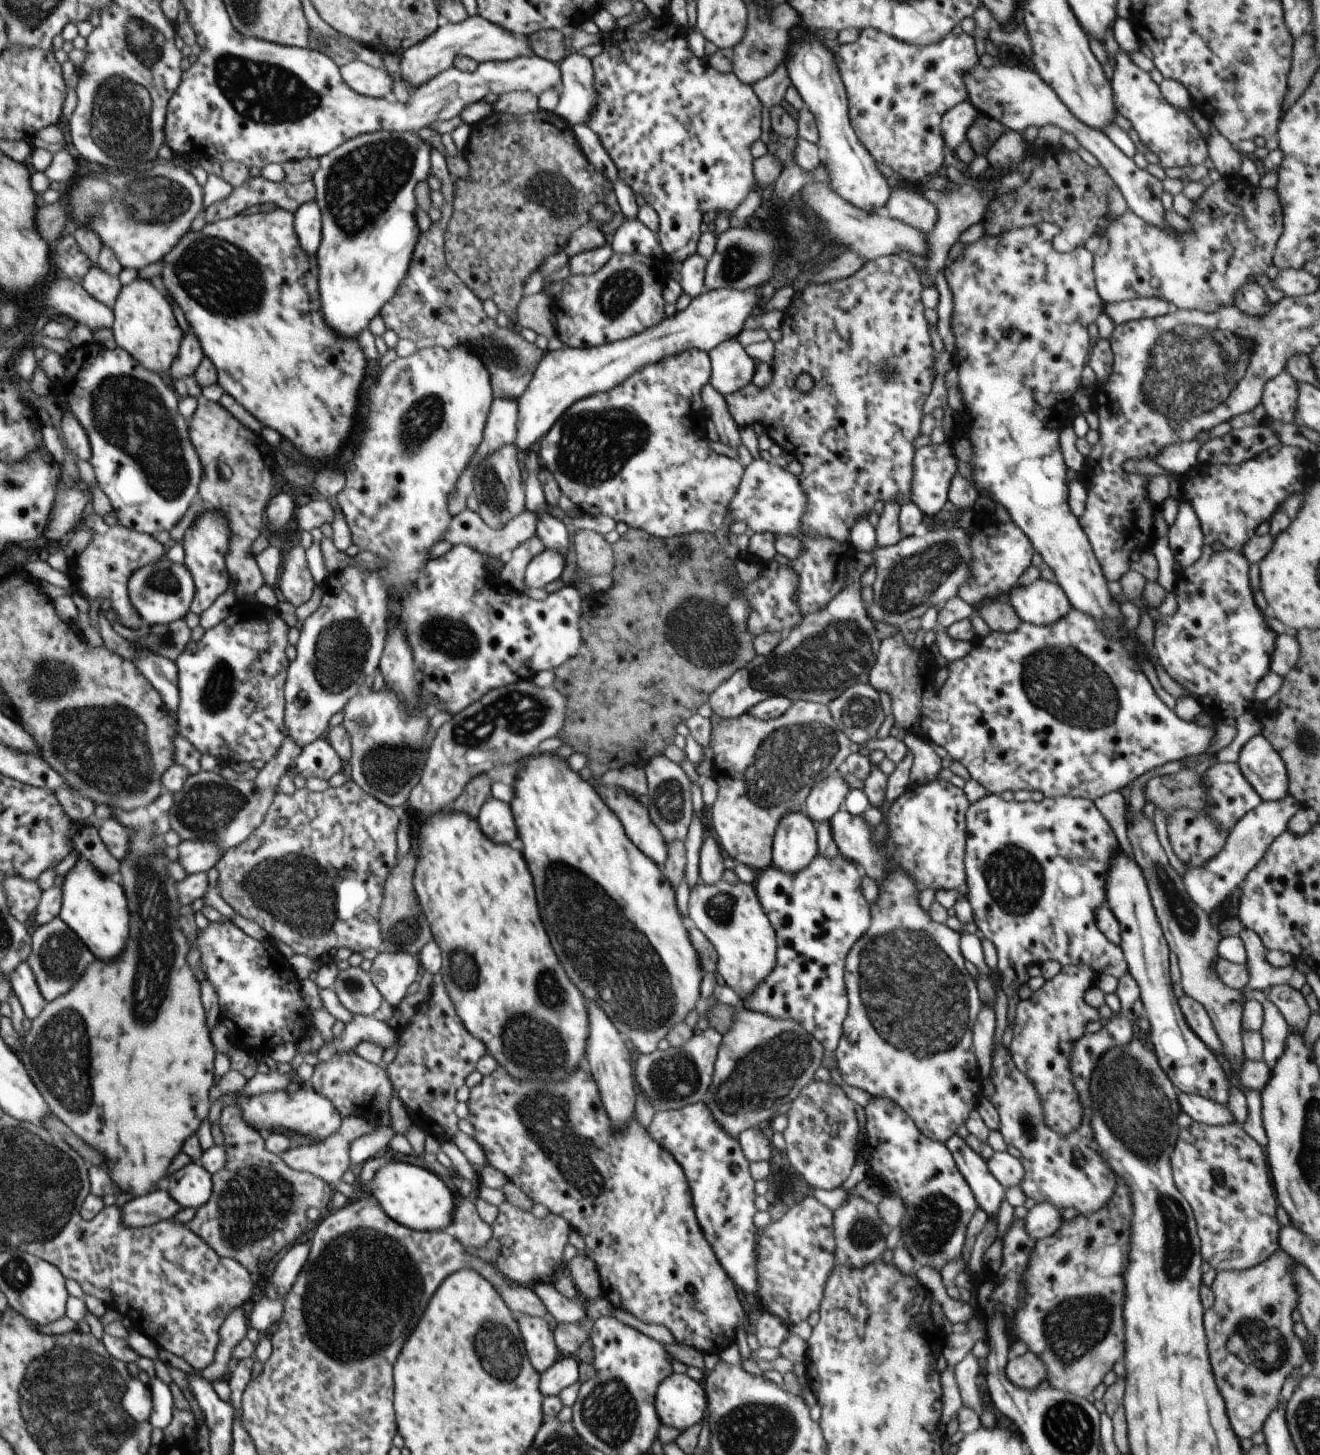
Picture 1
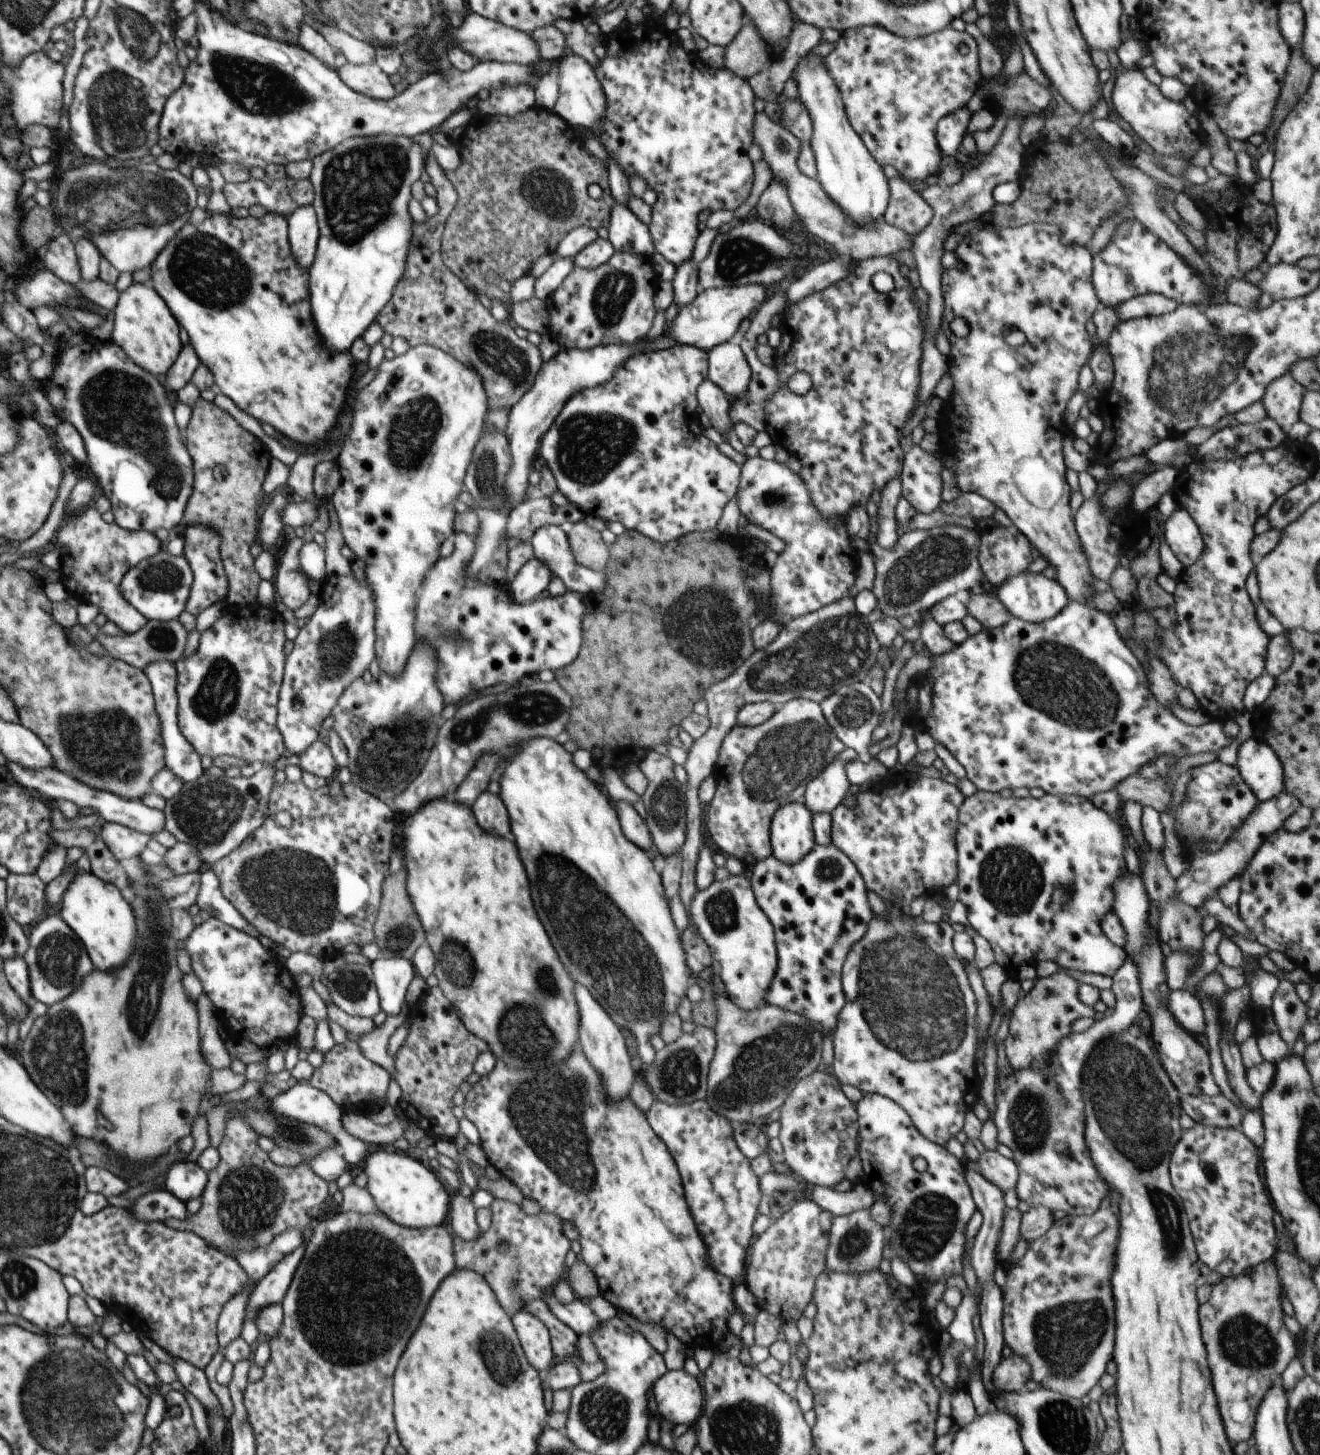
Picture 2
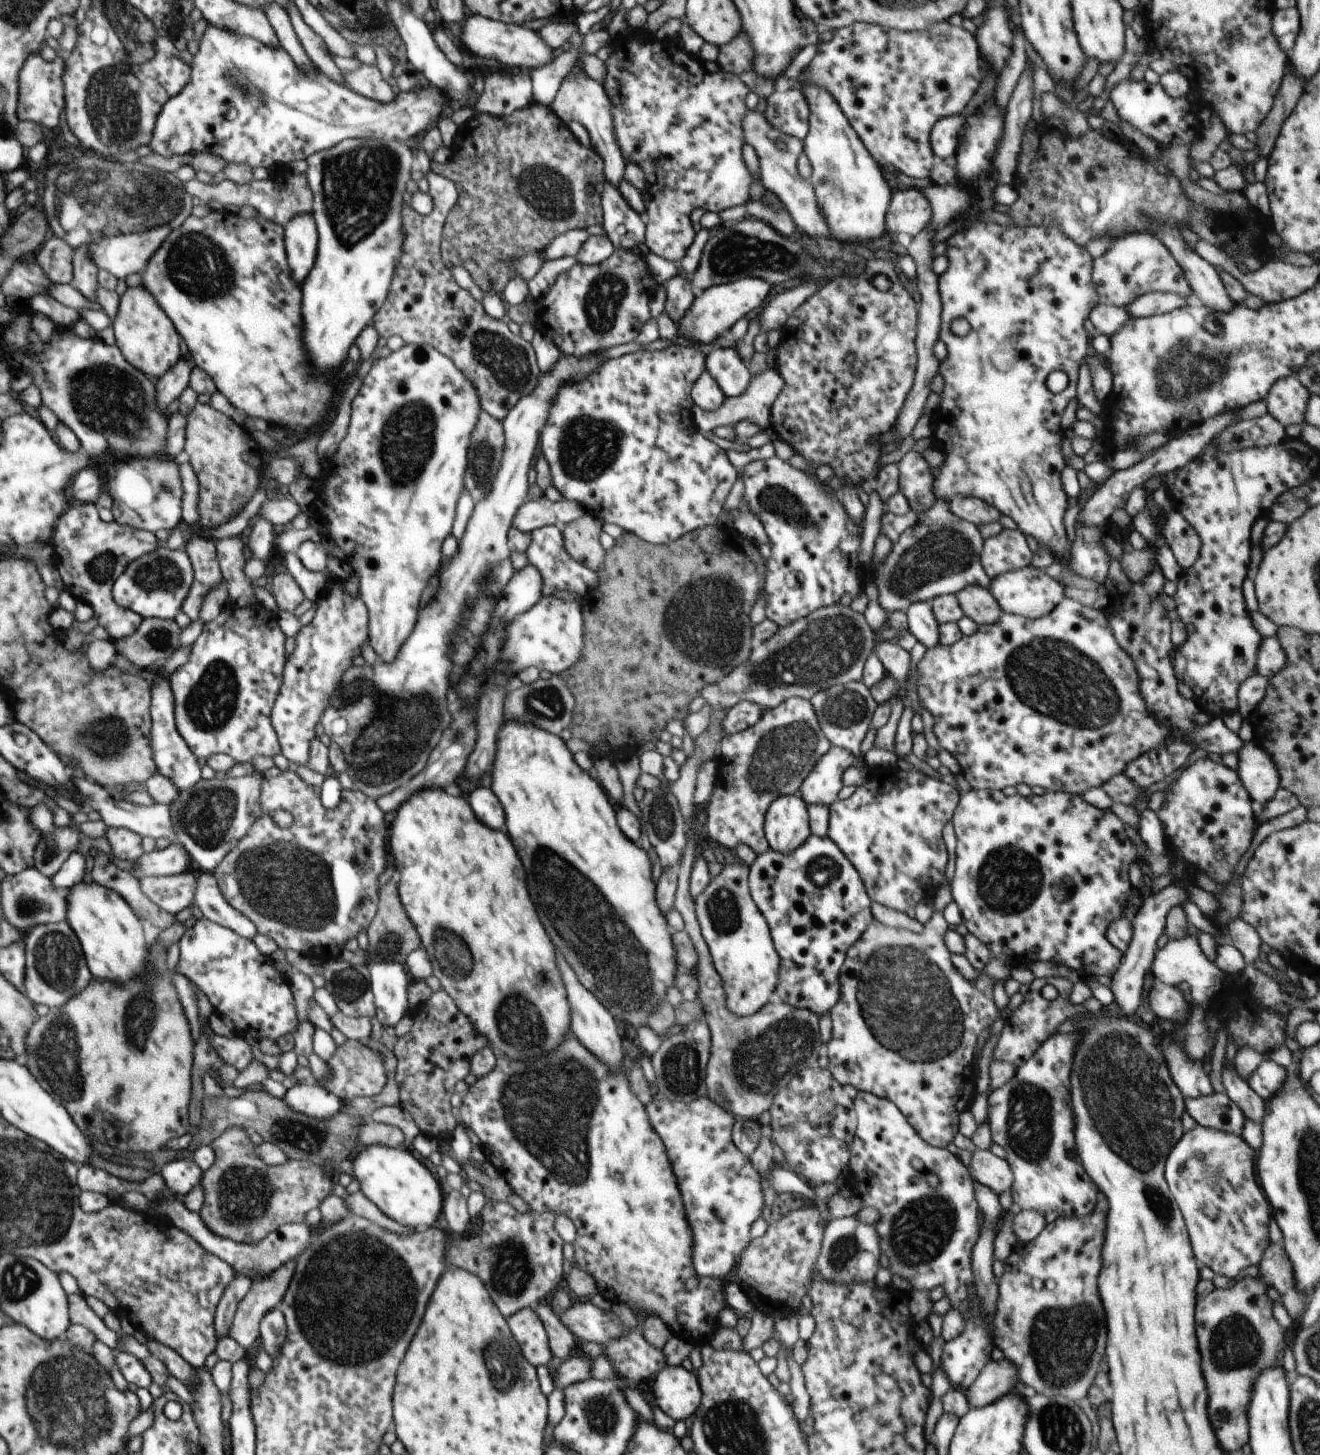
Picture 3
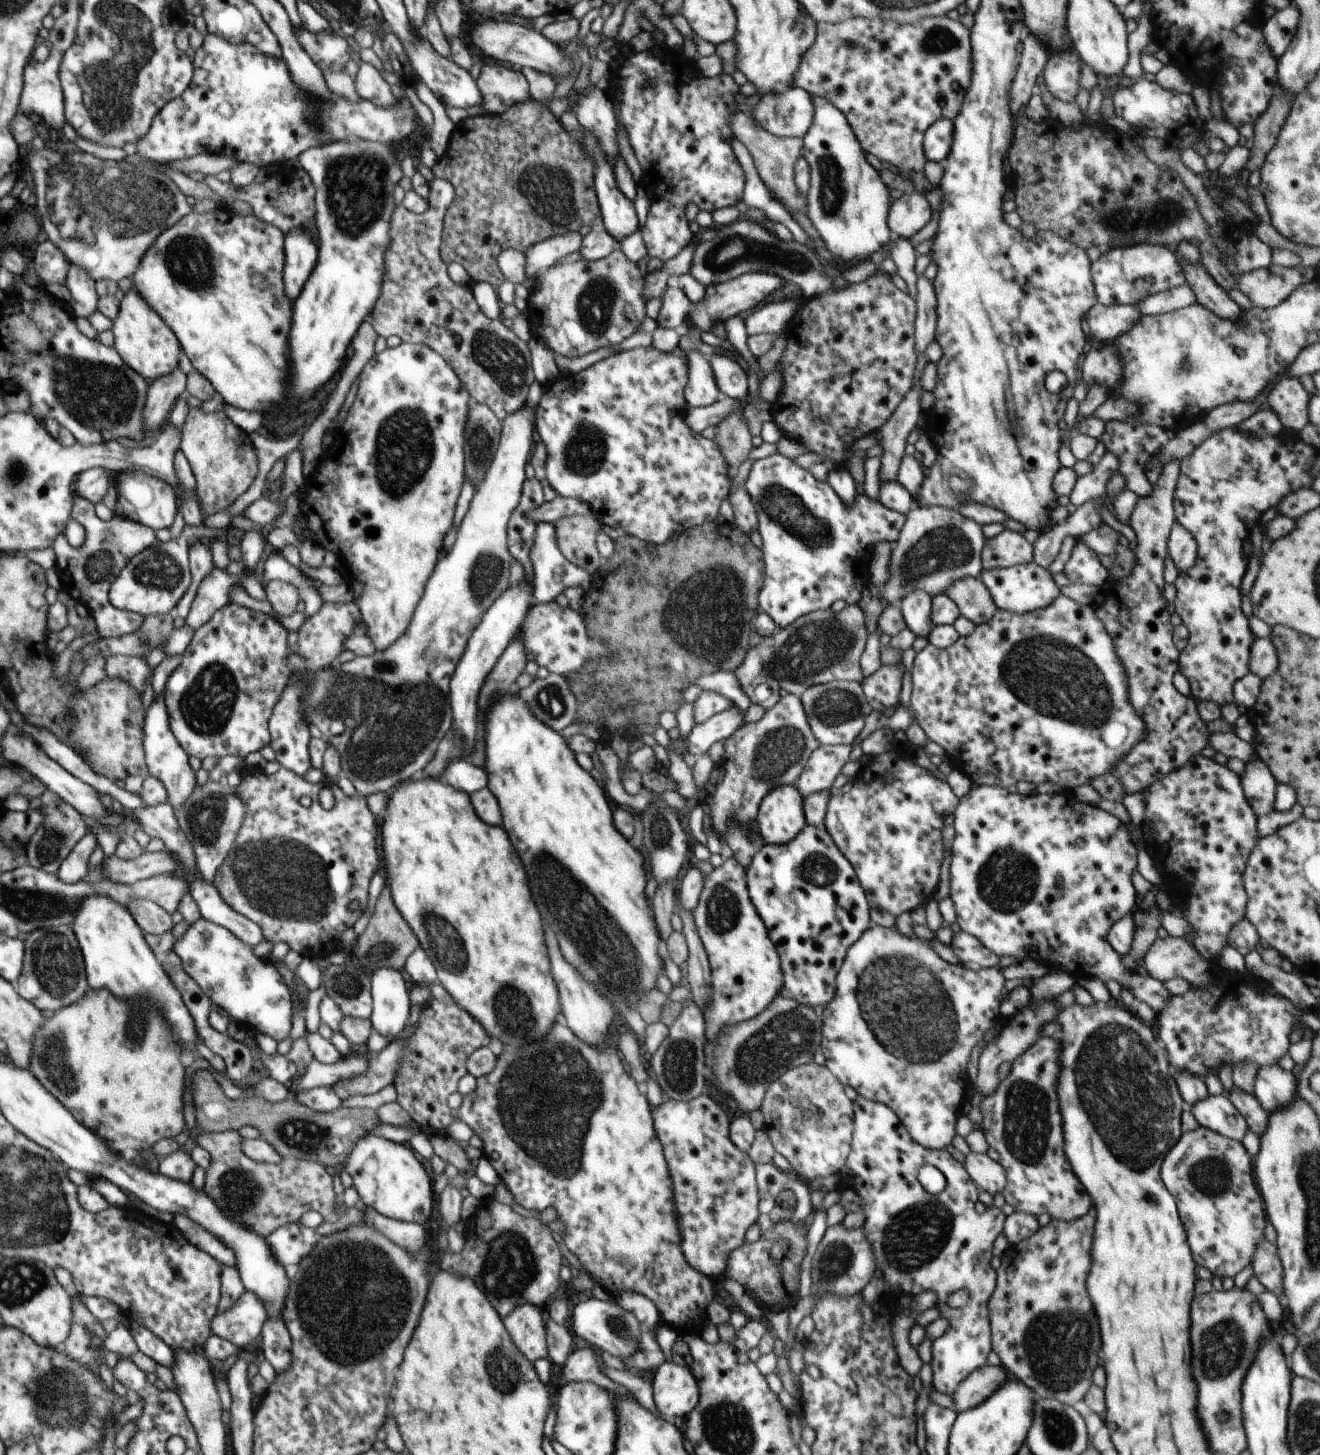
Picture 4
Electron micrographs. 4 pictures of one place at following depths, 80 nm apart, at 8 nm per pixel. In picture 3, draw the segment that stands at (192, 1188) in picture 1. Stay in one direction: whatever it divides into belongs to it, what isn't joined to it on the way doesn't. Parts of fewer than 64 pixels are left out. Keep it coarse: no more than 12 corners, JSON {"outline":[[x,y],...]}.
{"outline":[[195,1159],[175,1160],[160,1171],[176,1198],[202,1184]]}

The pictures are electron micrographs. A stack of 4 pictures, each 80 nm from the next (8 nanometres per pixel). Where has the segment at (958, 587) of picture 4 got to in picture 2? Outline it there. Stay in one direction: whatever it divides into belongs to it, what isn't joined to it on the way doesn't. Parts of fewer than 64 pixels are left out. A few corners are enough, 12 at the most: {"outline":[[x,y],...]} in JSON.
{"outline":[[970,592],[969,614],[984,628],[1001,627],[1011,614],[996,594]]}

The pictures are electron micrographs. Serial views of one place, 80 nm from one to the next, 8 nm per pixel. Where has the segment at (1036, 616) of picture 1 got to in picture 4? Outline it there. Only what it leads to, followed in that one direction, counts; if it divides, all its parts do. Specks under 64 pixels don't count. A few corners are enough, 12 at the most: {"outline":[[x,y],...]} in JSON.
{"outline":[[1033,560],[983,570],[998,609],[1036,613],[1061,595]]}

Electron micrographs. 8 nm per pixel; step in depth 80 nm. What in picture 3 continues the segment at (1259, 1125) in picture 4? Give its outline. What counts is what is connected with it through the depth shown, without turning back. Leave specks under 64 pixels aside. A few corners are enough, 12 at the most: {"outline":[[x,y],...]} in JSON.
{"outline":[[1235,1063],[1223,1068],[1225,1093],[1244,1116],[1261,1124],[1265,1100],[1238,1076]]}

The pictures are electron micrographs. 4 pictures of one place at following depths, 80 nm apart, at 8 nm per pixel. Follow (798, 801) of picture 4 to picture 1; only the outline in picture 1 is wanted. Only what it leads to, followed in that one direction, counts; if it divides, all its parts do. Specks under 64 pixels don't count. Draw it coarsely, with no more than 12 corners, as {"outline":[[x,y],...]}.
{"outline":[[804,810],[775,830],[771,866],[804,870],[818,854],[816,824]]}

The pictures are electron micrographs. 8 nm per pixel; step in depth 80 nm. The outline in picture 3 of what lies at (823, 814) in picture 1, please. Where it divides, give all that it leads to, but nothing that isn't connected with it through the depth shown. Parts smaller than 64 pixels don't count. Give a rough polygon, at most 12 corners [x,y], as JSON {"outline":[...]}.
{"outline":[[832,745],[803,780],[807,805],[829,808],[844,788],[851,750]]}

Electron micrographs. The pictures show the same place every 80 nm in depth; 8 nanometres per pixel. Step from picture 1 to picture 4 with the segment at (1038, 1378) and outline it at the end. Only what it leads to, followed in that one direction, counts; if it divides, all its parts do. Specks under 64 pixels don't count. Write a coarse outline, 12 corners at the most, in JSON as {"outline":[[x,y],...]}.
{"outline":[[984,1365],[952,1396],[956,1412],[979,1407],[1008,1379],[1006,1368]]}

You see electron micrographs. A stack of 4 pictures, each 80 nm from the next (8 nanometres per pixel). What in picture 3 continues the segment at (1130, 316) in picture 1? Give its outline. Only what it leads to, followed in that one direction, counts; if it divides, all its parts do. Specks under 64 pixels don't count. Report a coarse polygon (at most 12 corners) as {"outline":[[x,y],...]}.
{"outline":[[1146,293],[1124,308],[1130,317],[1149,317],[1186,305],[1174,293]]}

